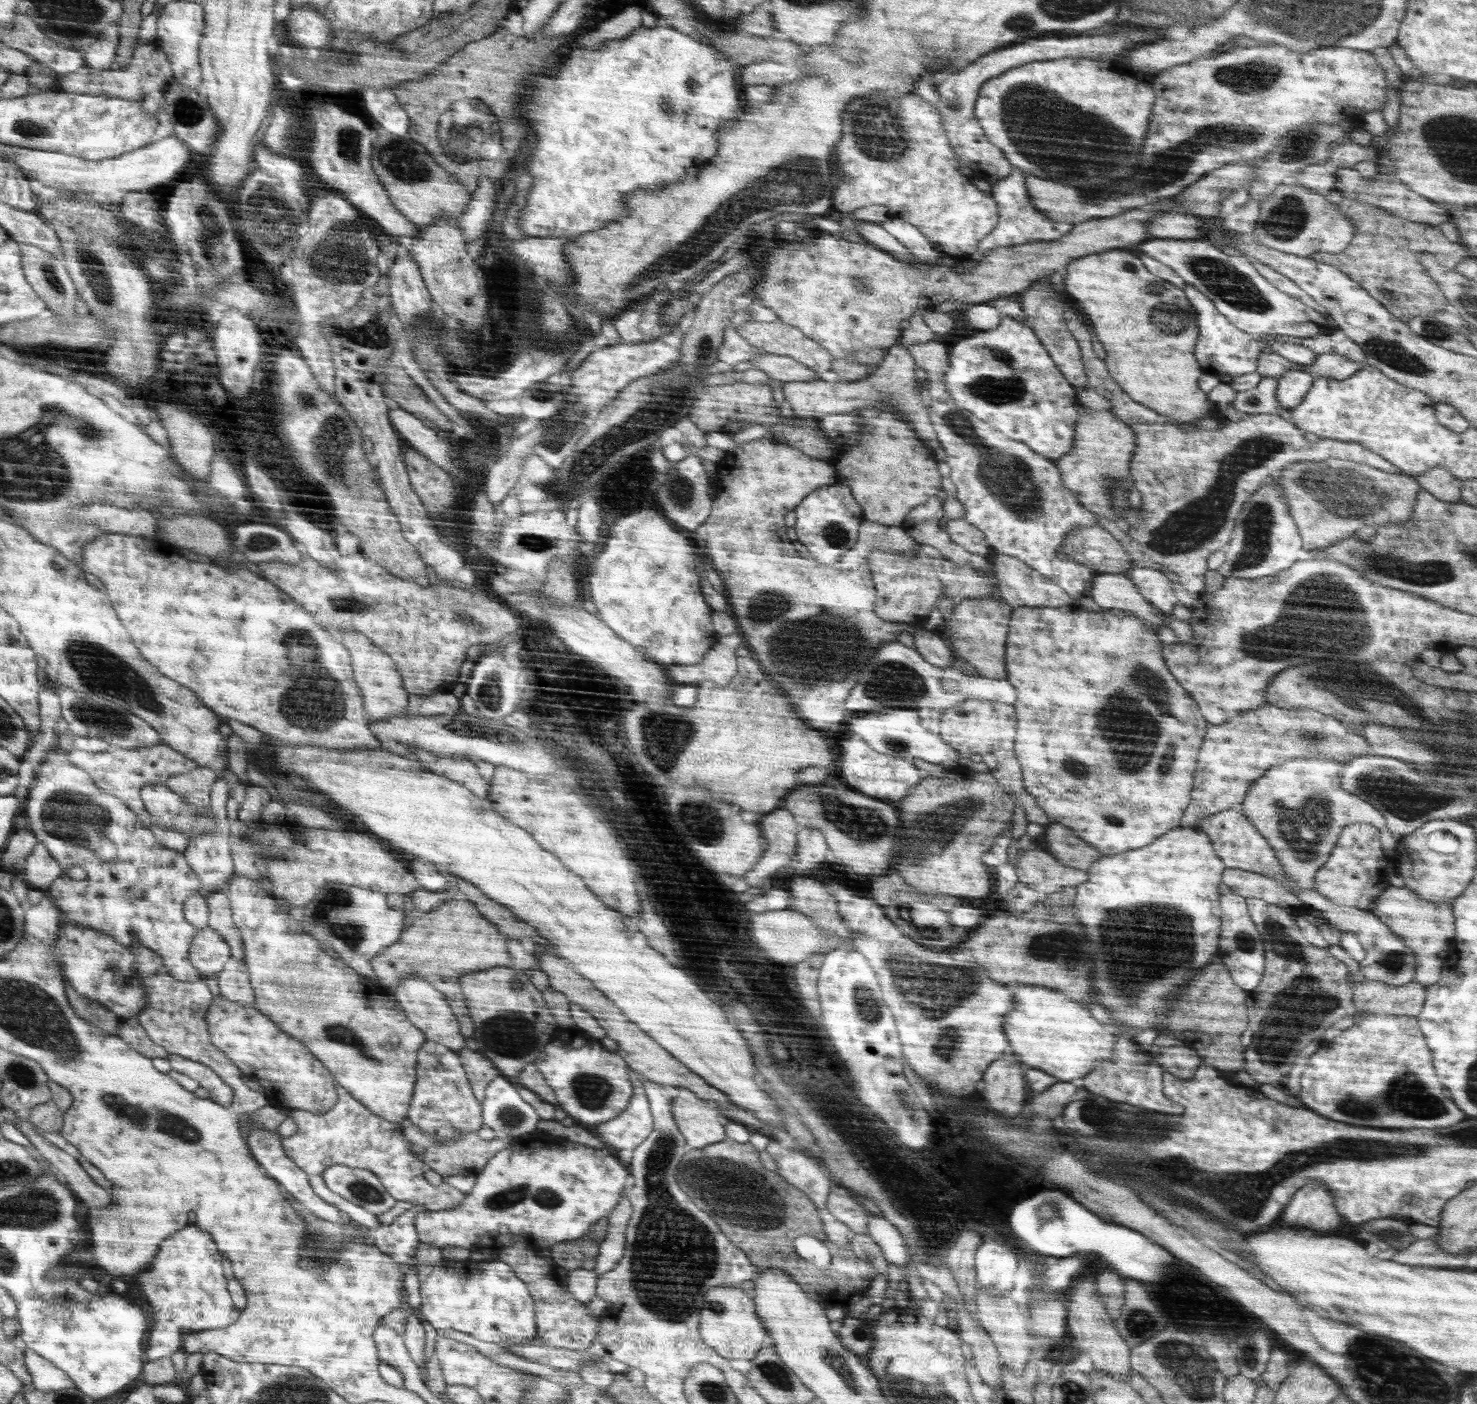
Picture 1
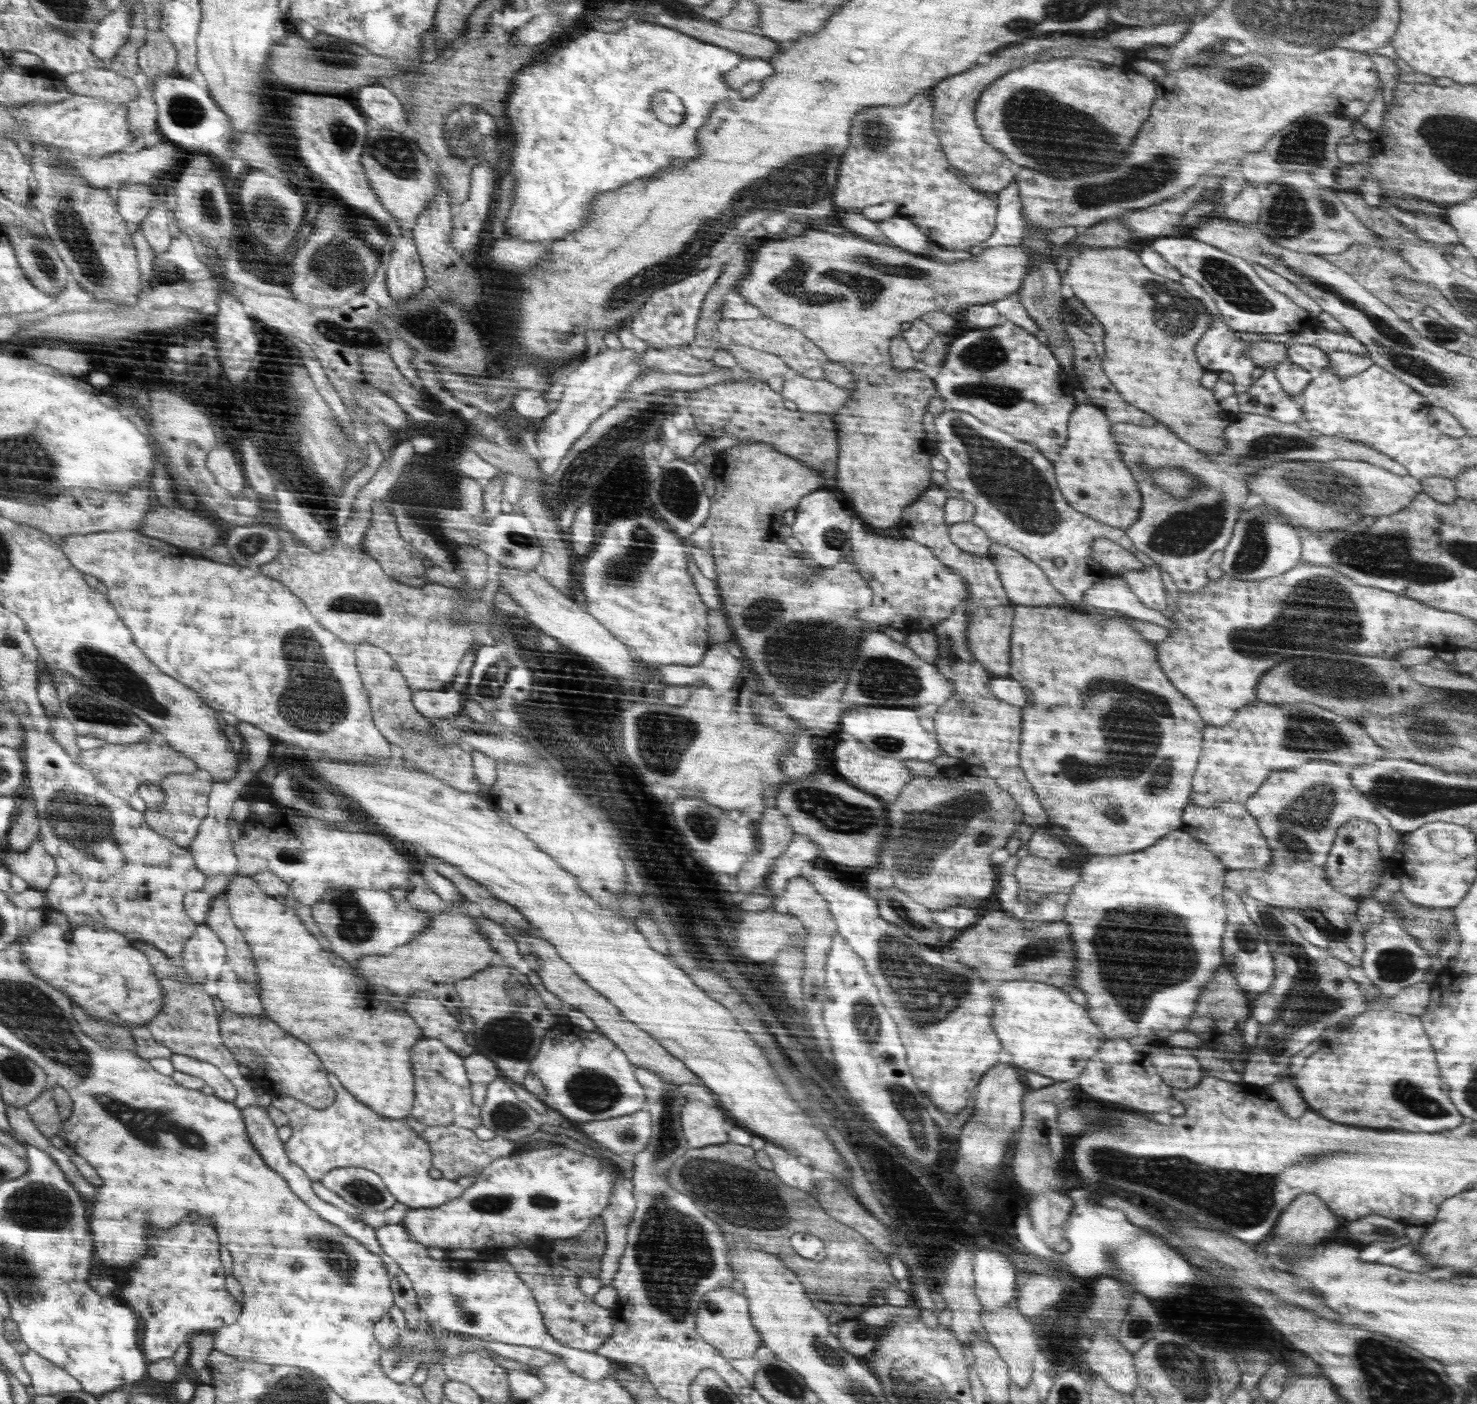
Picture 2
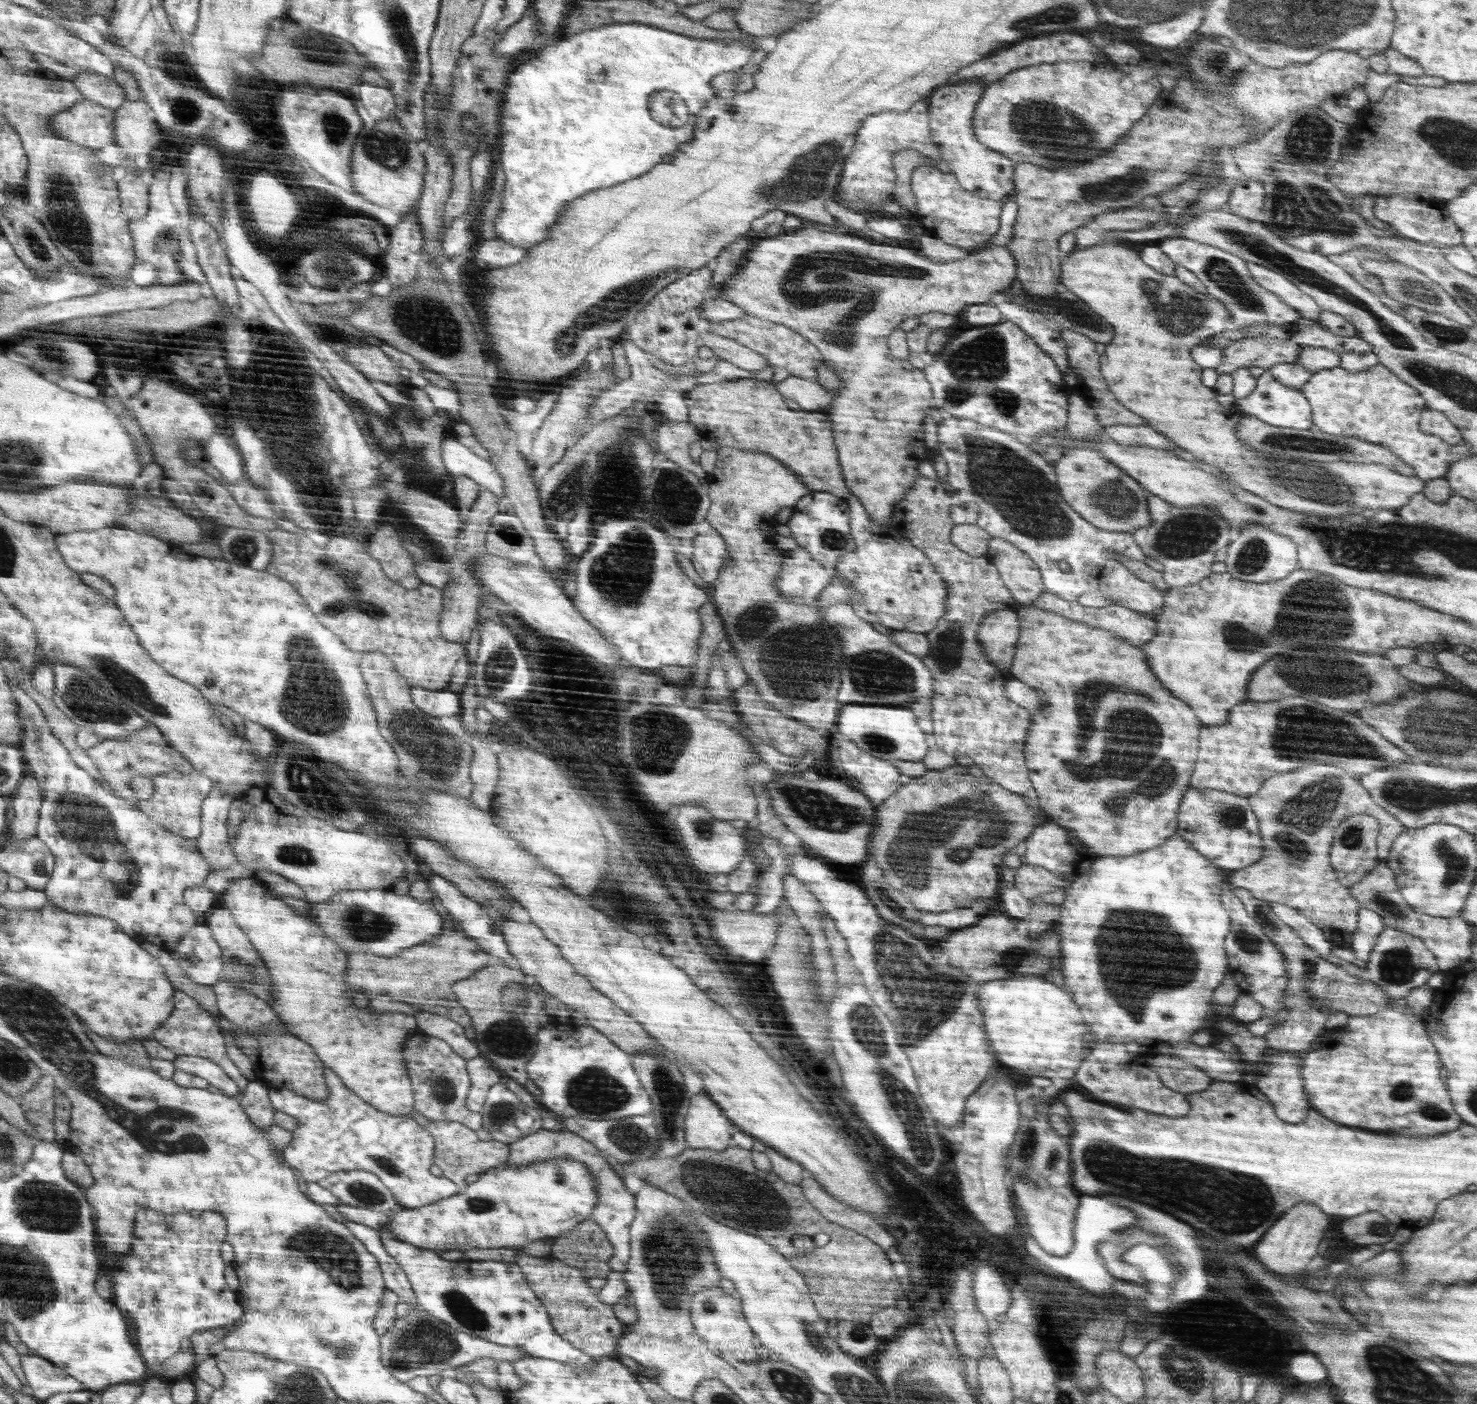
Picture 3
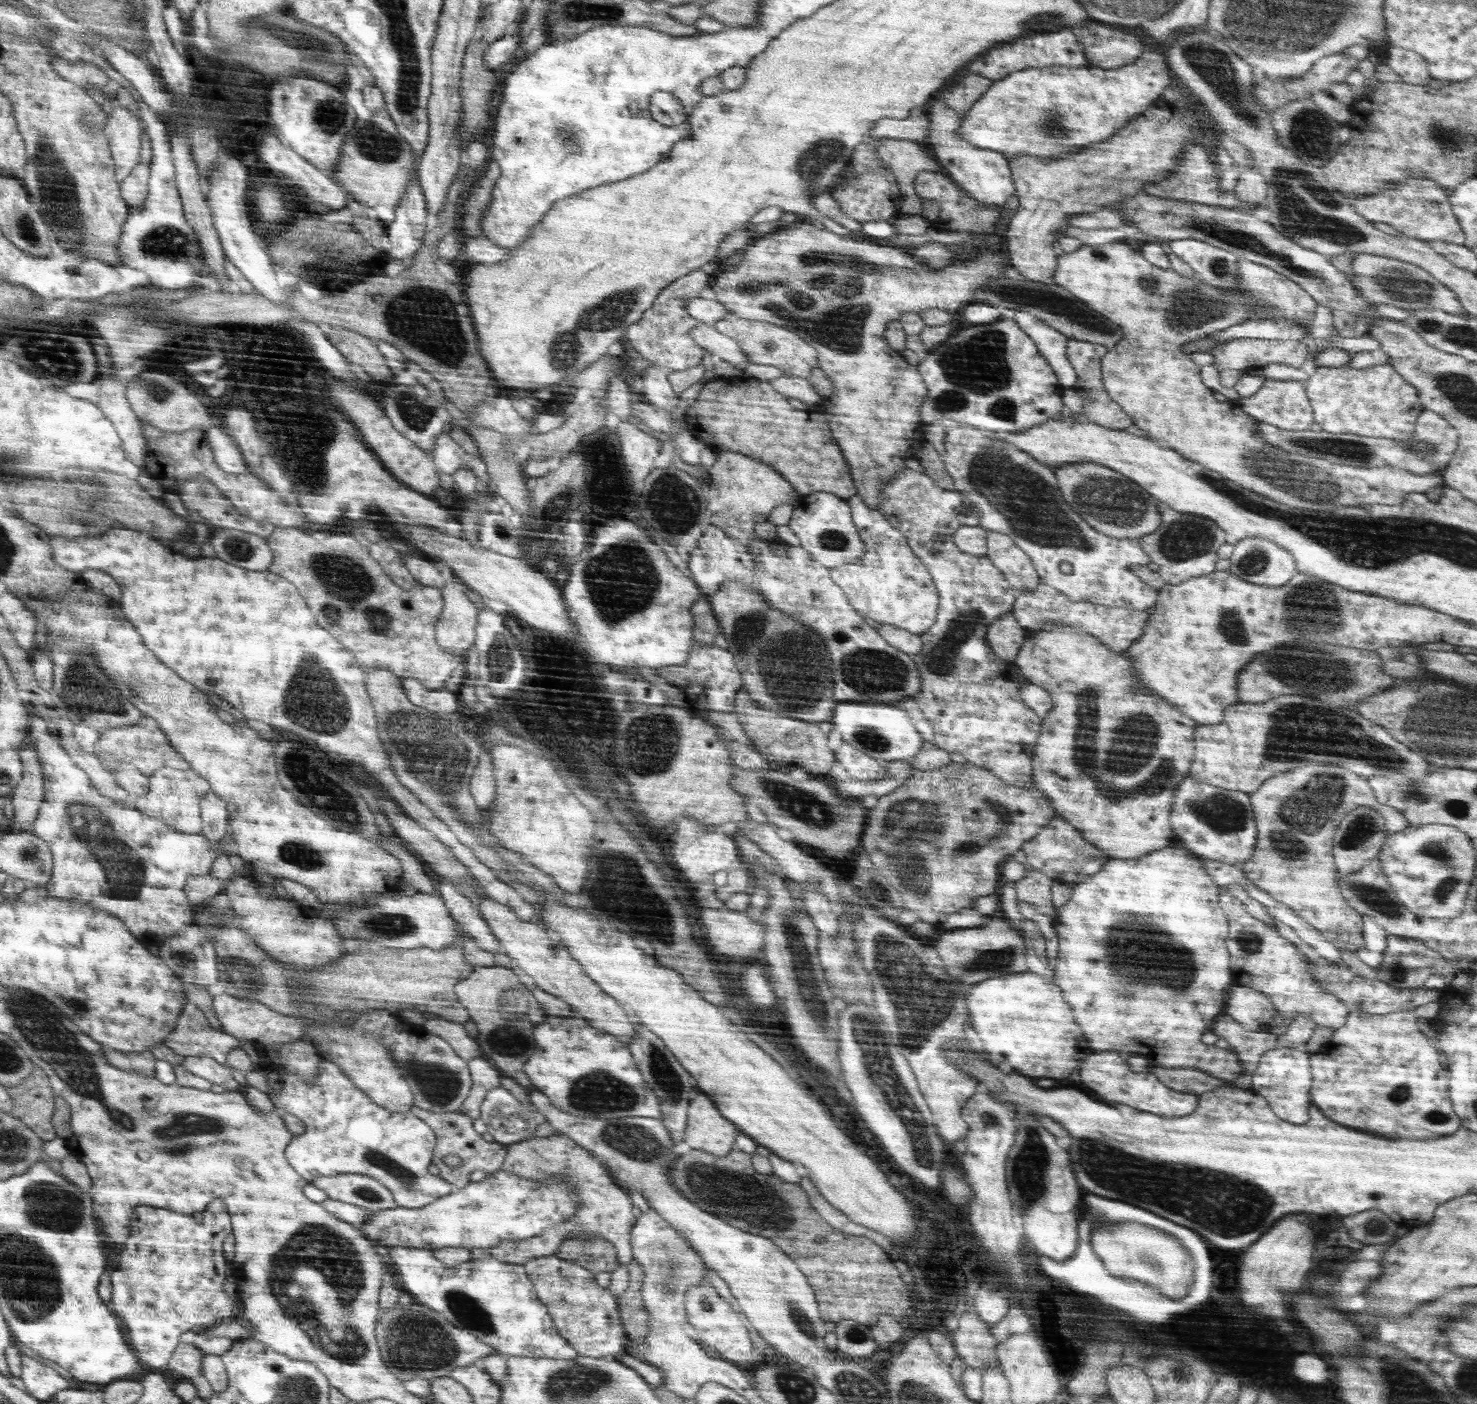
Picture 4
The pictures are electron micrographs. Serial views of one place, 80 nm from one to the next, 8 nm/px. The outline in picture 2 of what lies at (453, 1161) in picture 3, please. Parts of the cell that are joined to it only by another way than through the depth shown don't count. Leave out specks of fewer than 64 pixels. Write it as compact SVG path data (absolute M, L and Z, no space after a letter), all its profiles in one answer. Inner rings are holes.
M409 1118L408 1123L412 1125L412 1129L416 1129L421 1136L425 1137L425 1140L428 1140L434 1153L434 1168L442 1172L444 1179L451 1181L465 1176L477 1177L490 1163L519 1151L519 1144L515 1140L504 1138L482 1140L482 1136L478 1136L478 1132L471 1131L470 1128L451 1125L430 1126L414 1118Z

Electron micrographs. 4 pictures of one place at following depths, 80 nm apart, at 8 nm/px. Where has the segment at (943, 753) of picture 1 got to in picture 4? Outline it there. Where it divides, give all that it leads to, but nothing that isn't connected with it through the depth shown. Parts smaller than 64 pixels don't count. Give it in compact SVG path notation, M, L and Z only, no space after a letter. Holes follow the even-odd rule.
M840 702L838 712L829 726L842 735L843 741L878 761L908 760L916 757L922 746L918 730L912 726L908 714L898 706L890 704L868 704L868 702Z

